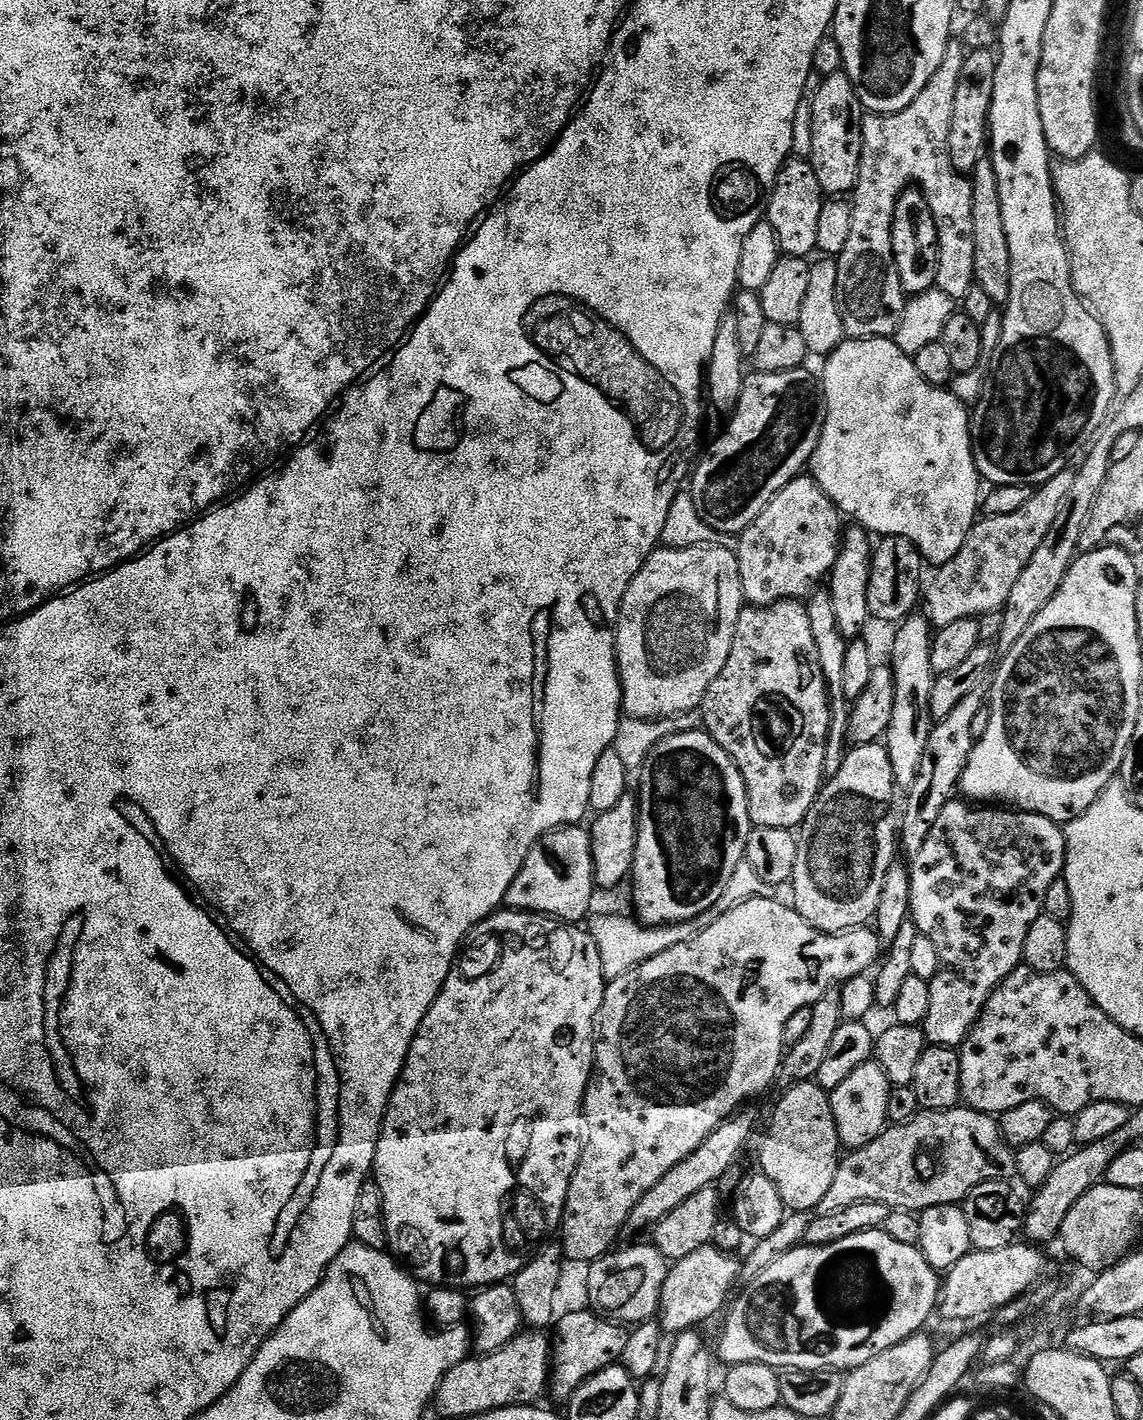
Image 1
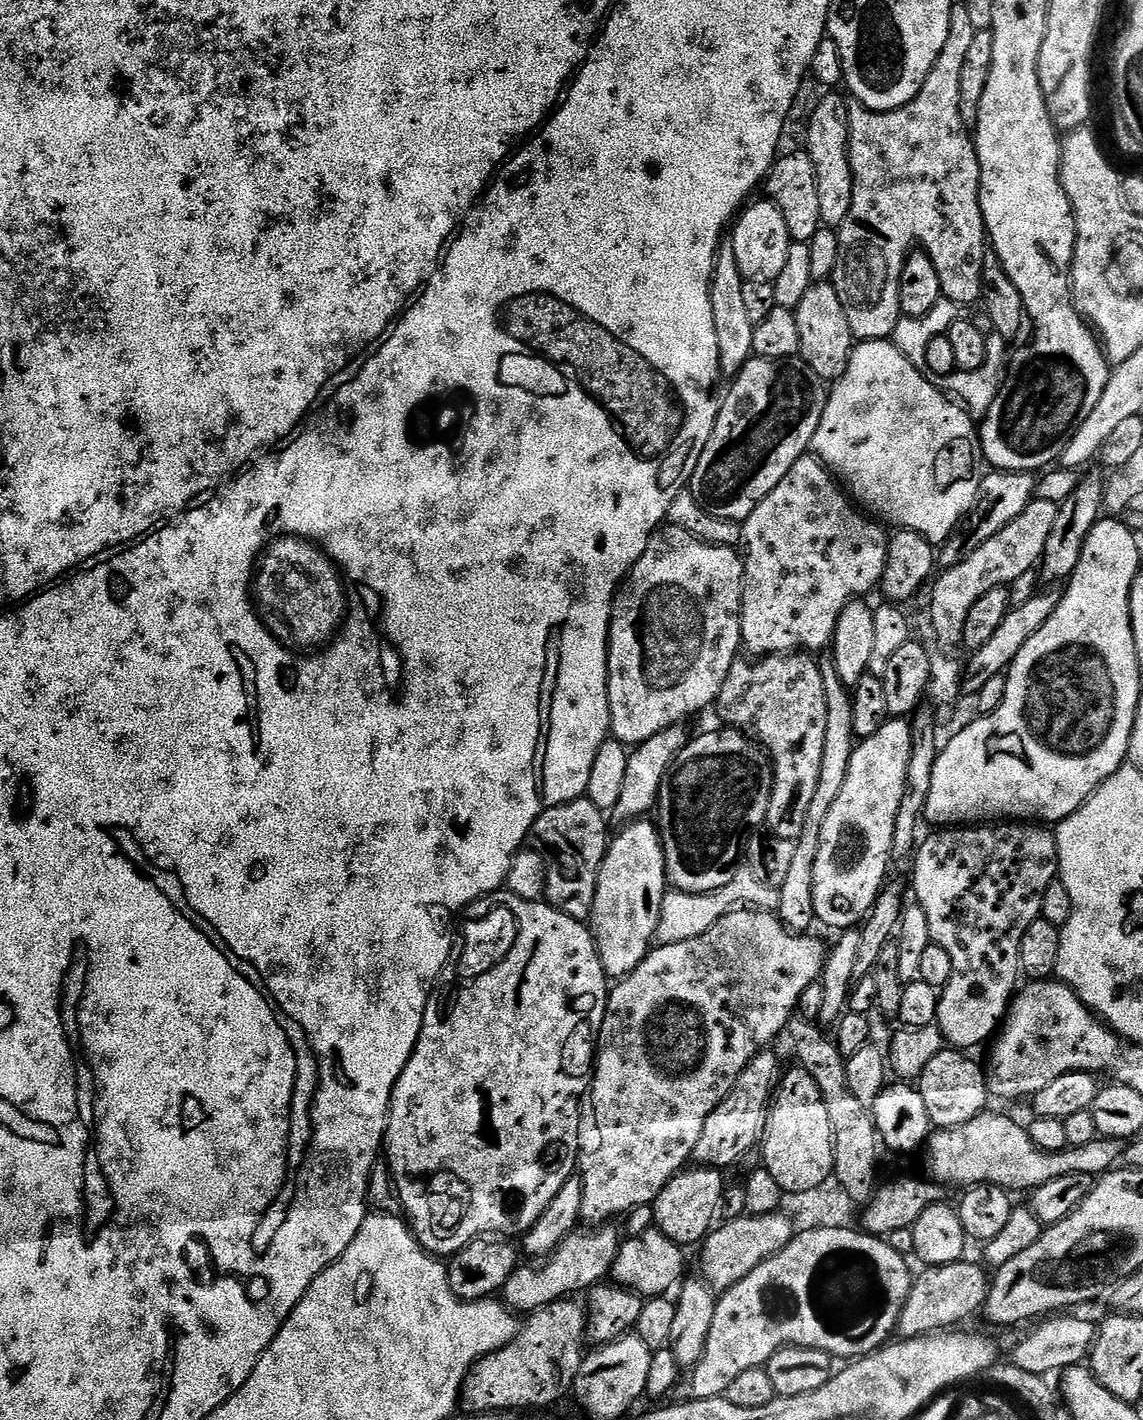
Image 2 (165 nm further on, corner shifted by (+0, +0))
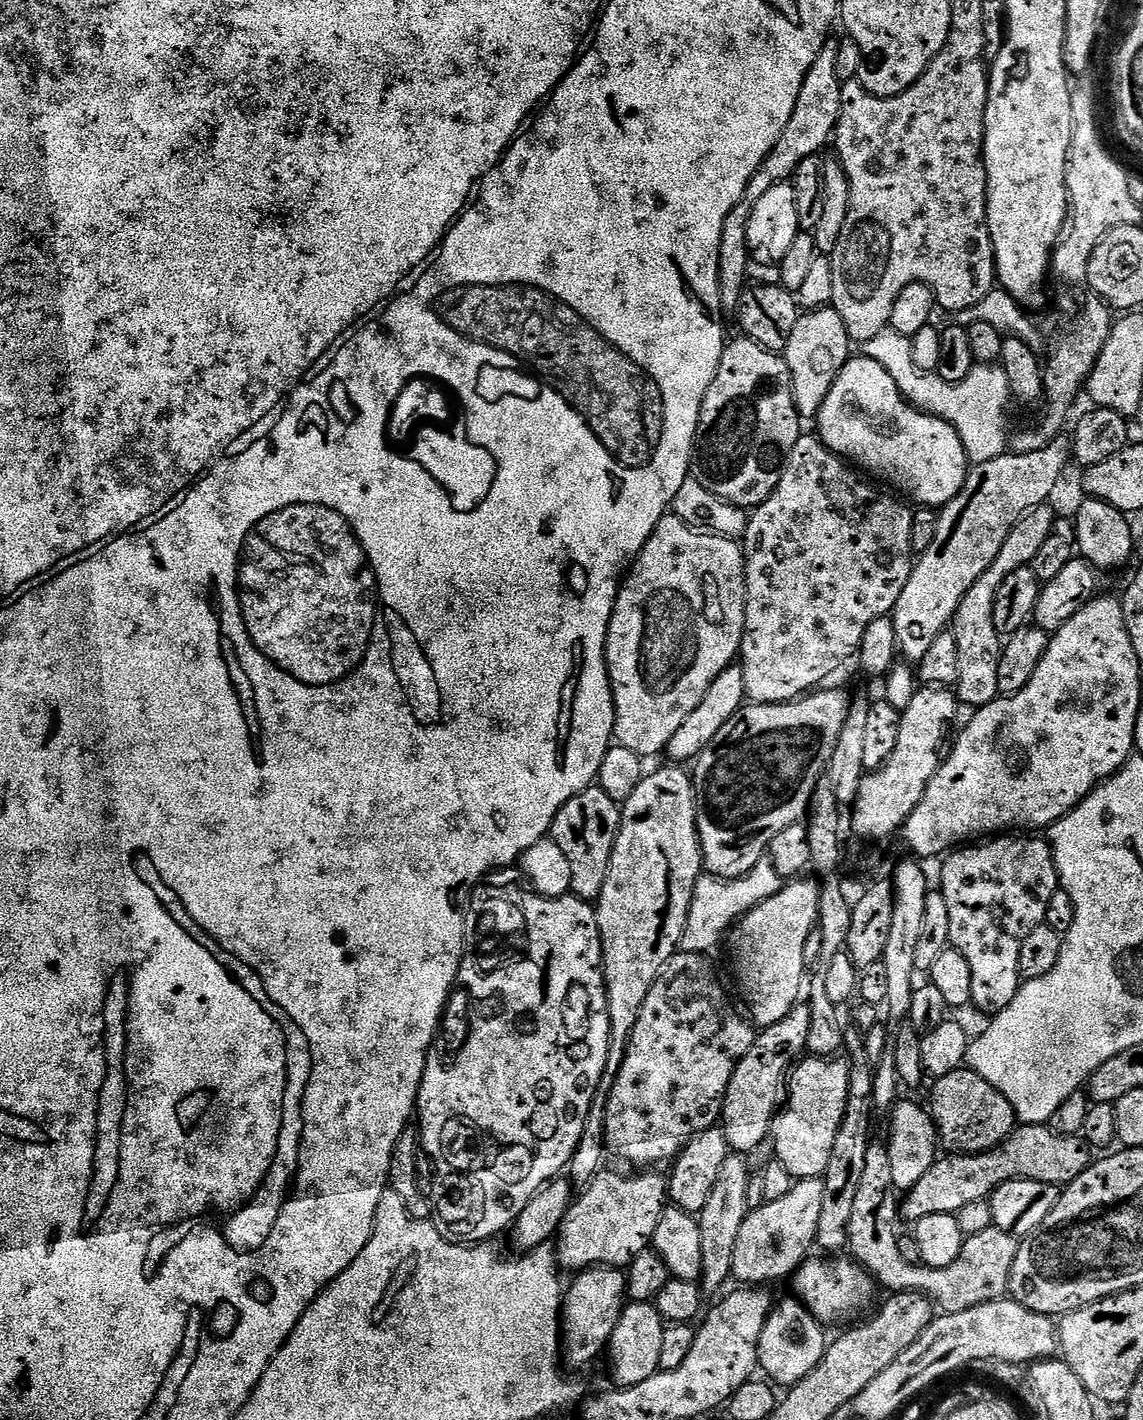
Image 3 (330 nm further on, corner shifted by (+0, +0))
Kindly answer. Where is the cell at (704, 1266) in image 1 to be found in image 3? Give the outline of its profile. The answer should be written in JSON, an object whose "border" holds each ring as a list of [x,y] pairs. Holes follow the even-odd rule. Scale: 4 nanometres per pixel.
{"border":[[[823,1179],[796,1180],[782,1198],[751,1209],[738,1230],[738,1240],[734,1242],[732,1276],[740,1279],[739,1283],[744,1286],[768,1286],[764,1284],[771,1280],[791,1277],[809,1255],[808,1247],[813,1247],[823,1201]]]}

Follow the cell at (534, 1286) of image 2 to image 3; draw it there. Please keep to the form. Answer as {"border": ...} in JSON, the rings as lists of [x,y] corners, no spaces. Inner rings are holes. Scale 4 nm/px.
{"border":[[[600,1170],[583,1185],[584,1192],[573,1199],[560,1224],[558,1264],[579,1274],[585,1268],[627,1269],[634,1258],[652,1243],[652,1236],[666,1207],[665,1177],[644,1170],[641,1176],[623,1176],[620,1172]]]}

